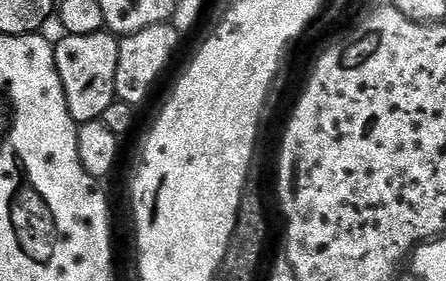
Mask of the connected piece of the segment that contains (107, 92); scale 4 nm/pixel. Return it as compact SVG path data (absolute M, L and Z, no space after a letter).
M100 30L87 36L65 34L56 39L53 51L59 80L63 84L63 96L67 96L67 108L74 122L96 122L103 112L111 108L117 98L115 71L119 68L118 35Z

